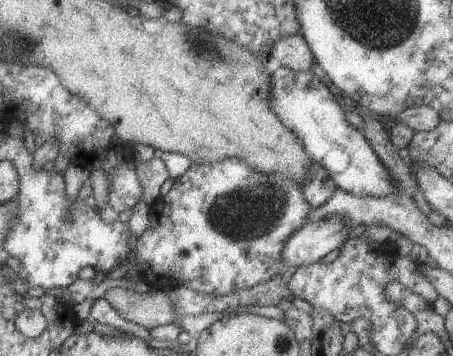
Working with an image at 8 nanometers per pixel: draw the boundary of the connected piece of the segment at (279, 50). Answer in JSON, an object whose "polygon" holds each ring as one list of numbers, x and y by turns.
{"polygon":[[286,35,274,43,271,62,273,65,289,67,292,71,311,72,315,57,301,35]]}

